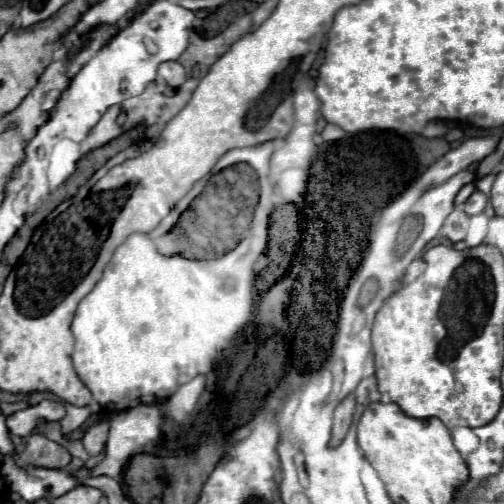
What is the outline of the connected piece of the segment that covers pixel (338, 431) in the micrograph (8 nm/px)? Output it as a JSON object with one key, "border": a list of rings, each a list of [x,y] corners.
{"border":[[[348,396],[344,402],[340,402],[340,406],[334,412],[334,428],[332,428],[332,438],[330,438],[332,448],[336,448],[344,440],[352,424],[352,414],[354,414],[354,398]]]}

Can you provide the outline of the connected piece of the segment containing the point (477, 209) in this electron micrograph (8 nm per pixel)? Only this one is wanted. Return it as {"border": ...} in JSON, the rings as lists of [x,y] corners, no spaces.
{"border":[[[474,190],[472,192],[472,196],[466,200],[466,204],[464,204],[464,212],[466,214],[480,214],[482,210],[484,210],[484,206],[486,206],[486,202],[488,202],[488,198],[480,192],[480,190]]]}

